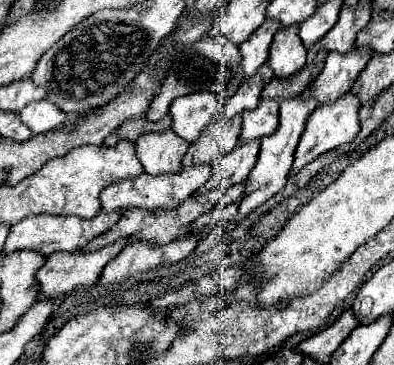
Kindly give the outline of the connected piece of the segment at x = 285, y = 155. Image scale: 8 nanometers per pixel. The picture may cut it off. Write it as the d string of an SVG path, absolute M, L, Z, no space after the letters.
M295 96L291 100L281 100L281 110L279 110L279 128L271 134L271 136L263 136L261 140L261 152L259 152L259 160L255 164L255 168L249 174L249 186L247 192L233 204L229 206L215 206L209 210L209 226L215 226L219 222L227 222L227 224L237 224L243 216L247 216L249 212L253 212L259 204L263 204L265 200L269 200L271 196L275 196L279 190L283 190L293 158L295 158L295 148L299 144L299 138L303 134L305 122L309 118L309 114L317 108L315 100L303 100L303 96Z

